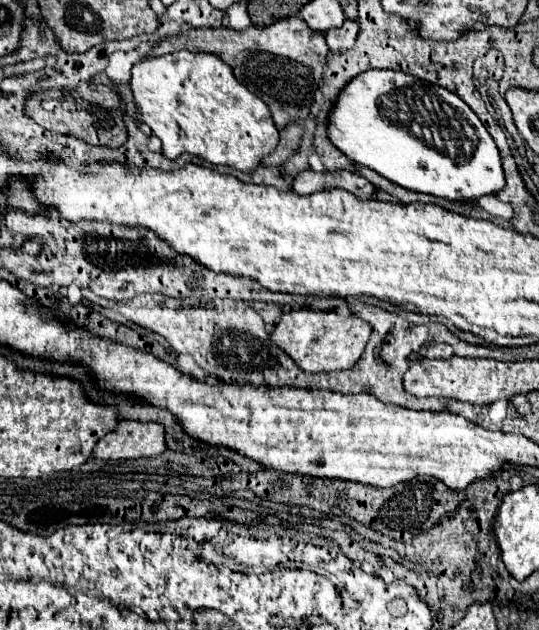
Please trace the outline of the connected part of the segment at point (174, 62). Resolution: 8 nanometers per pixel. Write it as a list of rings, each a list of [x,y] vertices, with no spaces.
[[[179,50],[159,58],[139,60],[133,66],[131,88],[135,94],[135,104],[139,106],[139,118],[151,128],[155,136],[161,138],[165,156],[169,160],[175,160],[187,152],[217,166],[231,166],[241,172],[253,172],[279,144],[279,130],[267,104],[249,92],[241,82],[237,82],[229,64],[213,54],[193,54],[189,50]]]

